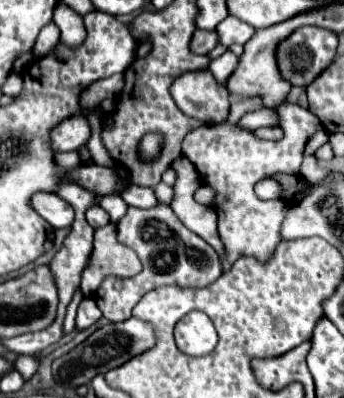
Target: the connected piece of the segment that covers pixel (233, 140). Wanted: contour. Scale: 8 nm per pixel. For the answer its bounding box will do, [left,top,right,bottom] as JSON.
[183,101,321,271]

